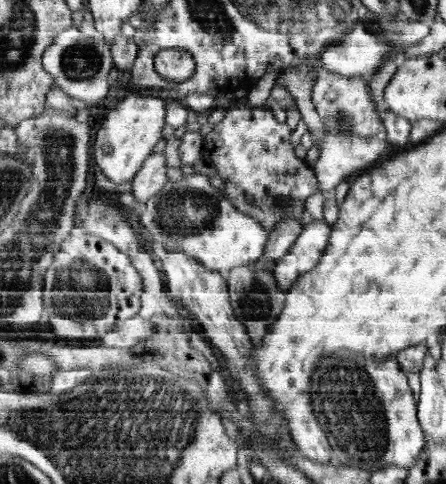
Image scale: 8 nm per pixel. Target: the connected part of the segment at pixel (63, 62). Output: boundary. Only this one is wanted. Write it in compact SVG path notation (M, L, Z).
M80 25L72 27L68 31L62 31L50 49L44 53L44 67L54 77L56 85L60 85L62 91L70 93L72 99L84 99L88 107L102 105L102 99L108 95L110 81L108 75L112 69L116 69L112 47L106 43L106 35L98 27Z

